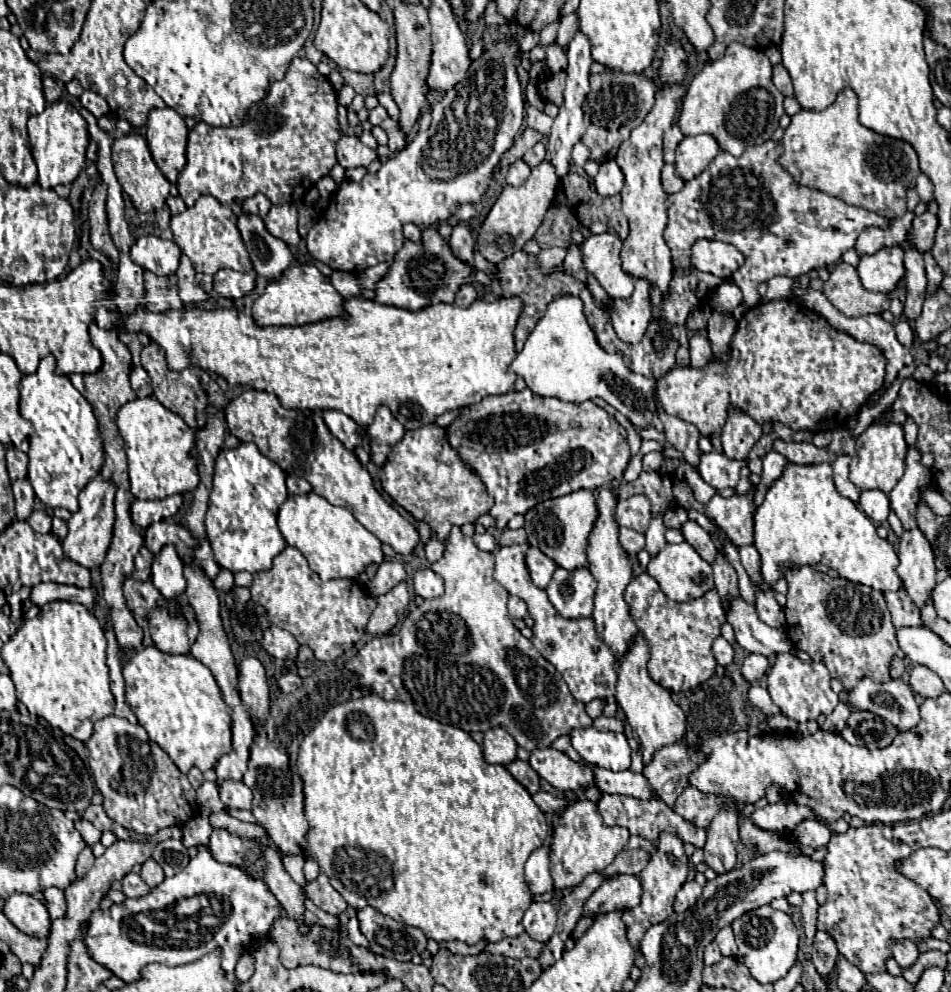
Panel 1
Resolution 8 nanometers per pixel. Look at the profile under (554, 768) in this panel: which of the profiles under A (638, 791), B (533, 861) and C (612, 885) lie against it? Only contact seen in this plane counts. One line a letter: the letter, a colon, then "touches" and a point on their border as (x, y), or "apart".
A: touches (593, 776)
B: apart
C: apart

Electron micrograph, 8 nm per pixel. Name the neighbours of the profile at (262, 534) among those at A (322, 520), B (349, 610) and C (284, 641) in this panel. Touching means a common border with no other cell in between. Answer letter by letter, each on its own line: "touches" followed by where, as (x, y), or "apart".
A: touches (277, 523)
B: touches (271, 563)
C: apart

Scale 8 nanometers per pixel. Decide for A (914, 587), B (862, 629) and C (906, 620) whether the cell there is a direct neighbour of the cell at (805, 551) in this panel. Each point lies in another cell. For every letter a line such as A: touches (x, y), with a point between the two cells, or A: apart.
A: touches (897, 571)
B: touches (860, 583)
C: touches (892, 590)

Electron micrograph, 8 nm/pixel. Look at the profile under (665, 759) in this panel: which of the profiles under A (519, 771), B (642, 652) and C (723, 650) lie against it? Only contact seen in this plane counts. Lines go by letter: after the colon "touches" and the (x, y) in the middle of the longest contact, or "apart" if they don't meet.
A: apart
B: touches (661, 747)
C: apart

